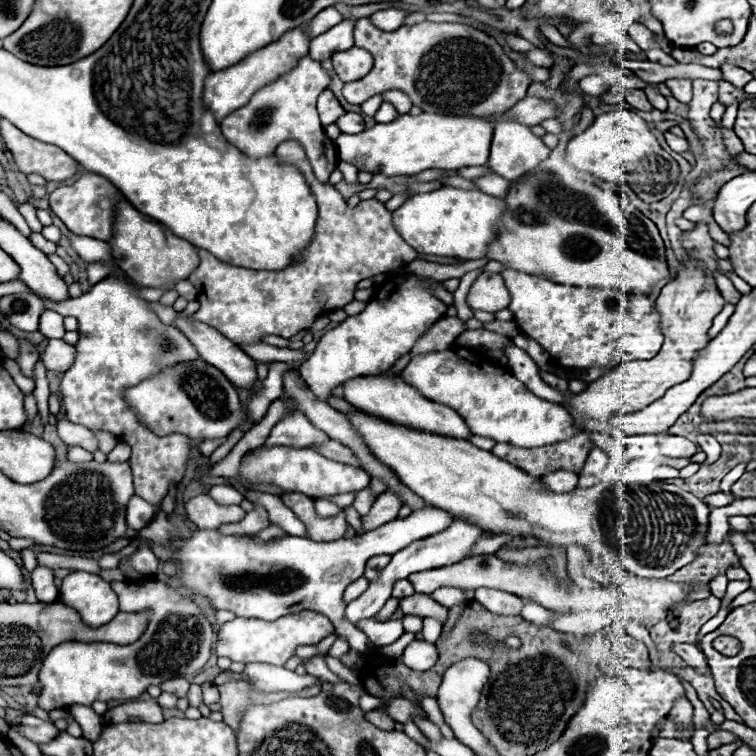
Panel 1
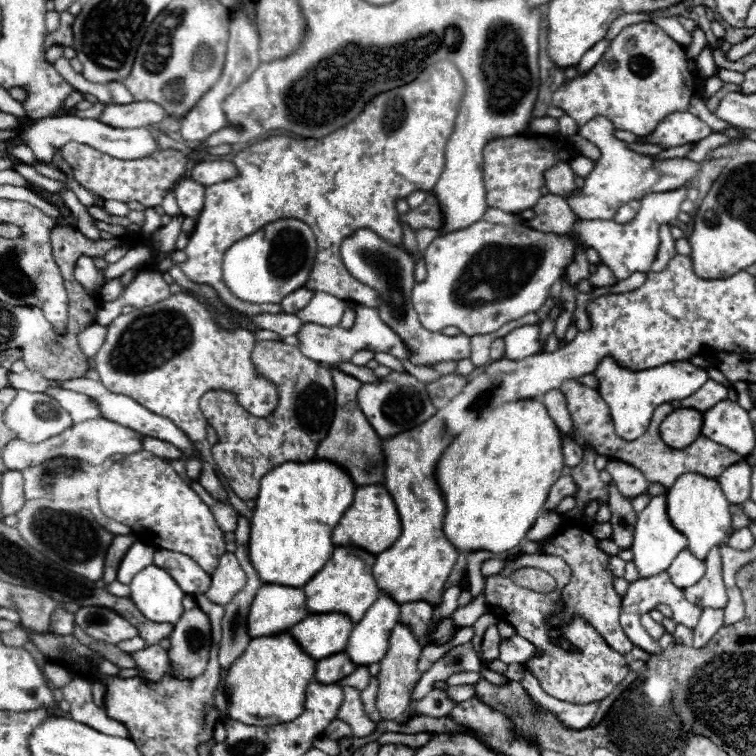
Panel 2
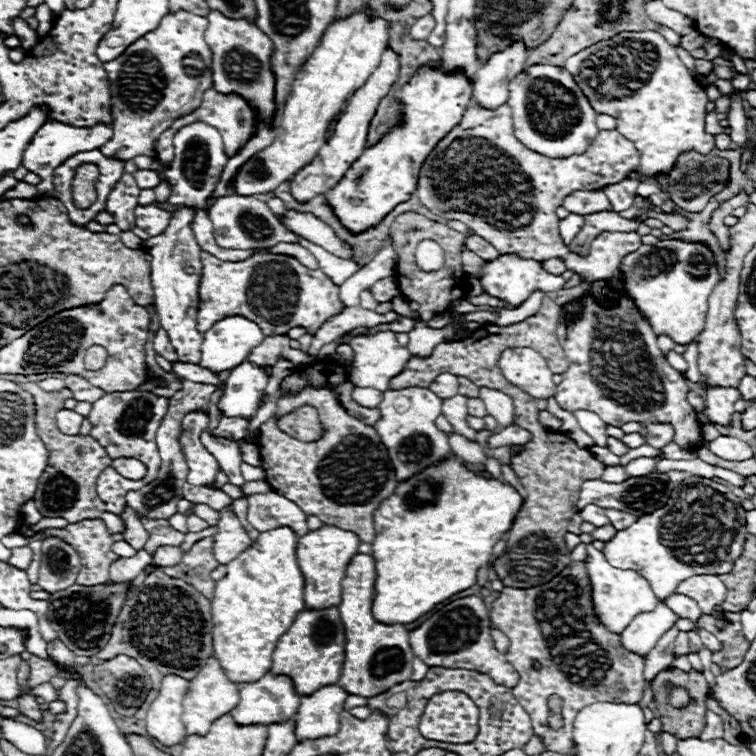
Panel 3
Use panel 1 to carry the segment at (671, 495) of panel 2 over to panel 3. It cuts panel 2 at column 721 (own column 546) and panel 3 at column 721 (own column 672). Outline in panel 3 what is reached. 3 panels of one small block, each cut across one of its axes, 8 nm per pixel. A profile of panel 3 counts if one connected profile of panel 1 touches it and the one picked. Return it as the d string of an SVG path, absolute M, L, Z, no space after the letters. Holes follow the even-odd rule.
M694 476L694 478L684 480L676 490L672 490L672 498L668 500L668 504L666 504L664 508L660 508L660 510L656 510L656 512L652 512L652 514L648 514L648 516L640 516L630 528L616 532L616 536L614 536L612 540L604 542L604 550L602 550L602 552L604 552L604 556L608 558L608 562L610 562L612 566L616 566L616 568L620 568L620 570L634 570L634 572L638 572L640 576L644 576L644 578L648 580L652 592L656 594L656 598L658 598L658 600L664 600L664 598L668 598L670 594L674 594L676 586L678 586L684 578L690 578L692 574L726 574L728 570L732 570L734 560L740 556L744 538L746 538L746 534L748 534L748 532L744 530L744 514L746 514L746 510L740 506L740 498L734 496L734 494L730 492L730 488L726 488L726 486L718 484L718 482L712 482L712 480L708 480L708 478L698 478L698 476Z

